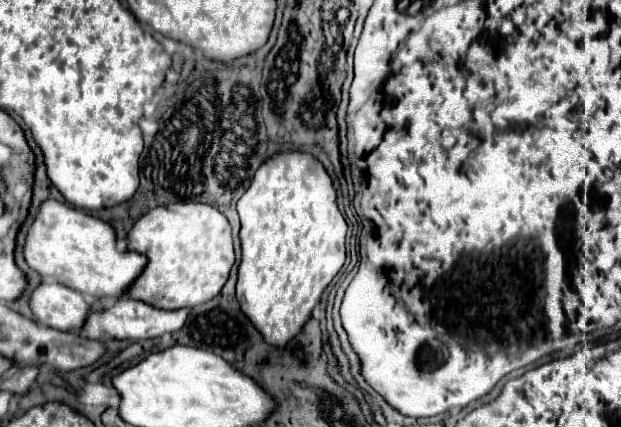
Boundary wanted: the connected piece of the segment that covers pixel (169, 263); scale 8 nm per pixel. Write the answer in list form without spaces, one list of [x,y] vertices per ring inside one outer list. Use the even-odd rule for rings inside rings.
[[[201,202],[167,204],[149,210],[129,230],[127,250],[147,256],[143,272],[127,288],[127,294],[161,310],[195,308],[209,302],[221,292],[235,262],[227,218],[217,208]]]

